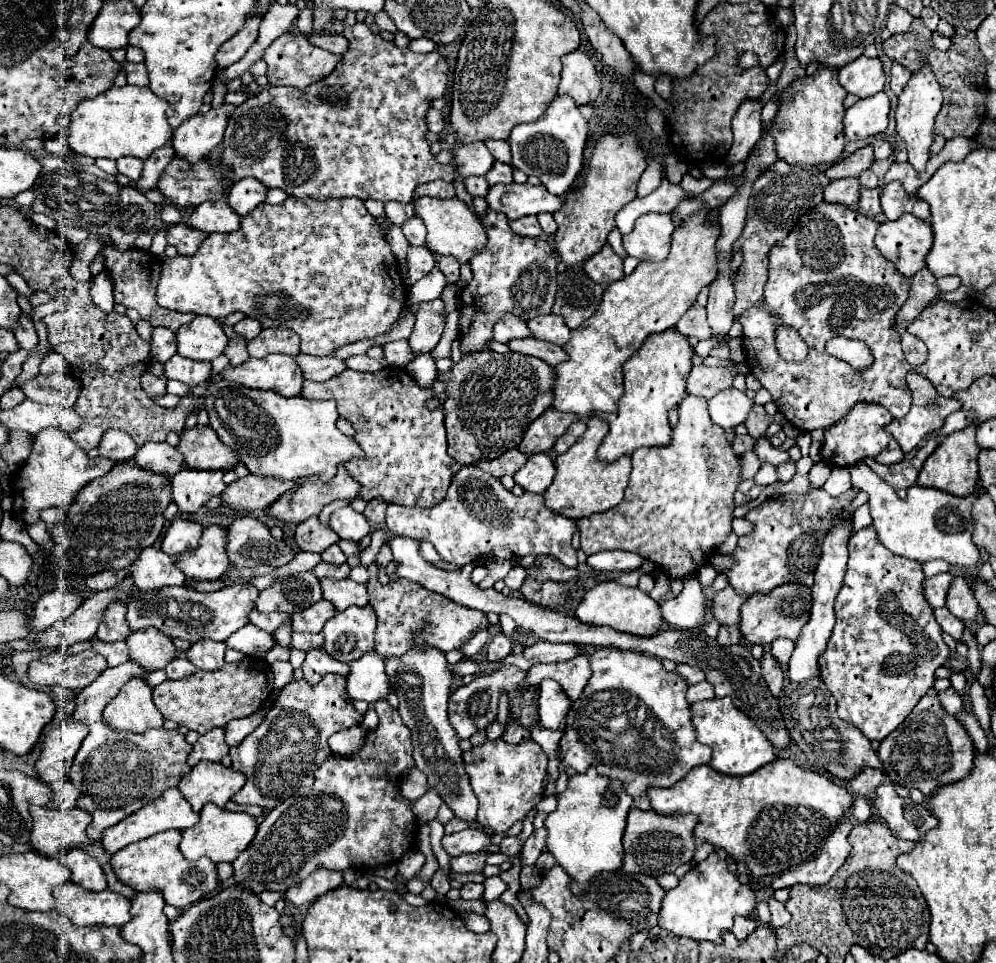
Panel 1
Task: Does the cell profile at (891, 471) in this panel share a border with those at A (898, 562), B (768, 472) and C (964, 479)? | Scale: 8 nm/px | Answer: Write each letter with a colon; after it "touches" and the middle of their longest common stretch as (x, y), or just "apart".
A: apart
B: apart
C: touches (925, 460)

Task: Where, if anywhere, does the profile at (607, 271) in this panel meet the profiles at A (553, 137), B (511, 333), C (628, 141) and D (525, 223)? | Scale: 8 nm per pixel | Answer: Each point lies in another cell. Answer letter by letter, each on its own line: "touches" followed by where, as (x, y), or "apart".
A: apart
B: apart
C: touches (594, 254)
D: apart

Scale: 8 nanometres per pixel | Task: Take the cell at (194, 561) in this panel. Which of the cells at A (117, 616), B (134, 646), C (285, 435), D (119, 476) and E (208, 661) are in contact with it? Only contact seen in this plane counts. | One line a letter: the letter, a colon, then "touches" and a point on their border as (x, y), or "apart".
A: apart
B: apart
C: apart
D: apart
E: apart

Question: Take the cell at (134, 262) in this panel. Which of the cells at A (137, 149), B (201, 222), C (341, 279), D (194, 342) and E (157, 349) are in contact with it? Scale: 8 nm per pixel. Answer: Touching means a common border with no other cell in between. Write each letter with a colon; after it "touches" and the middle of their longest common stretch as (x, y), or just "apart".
A: apart
B: apart
C: touches (163, 306)
D: touches (186, 323)
E: touches (166, 328)

